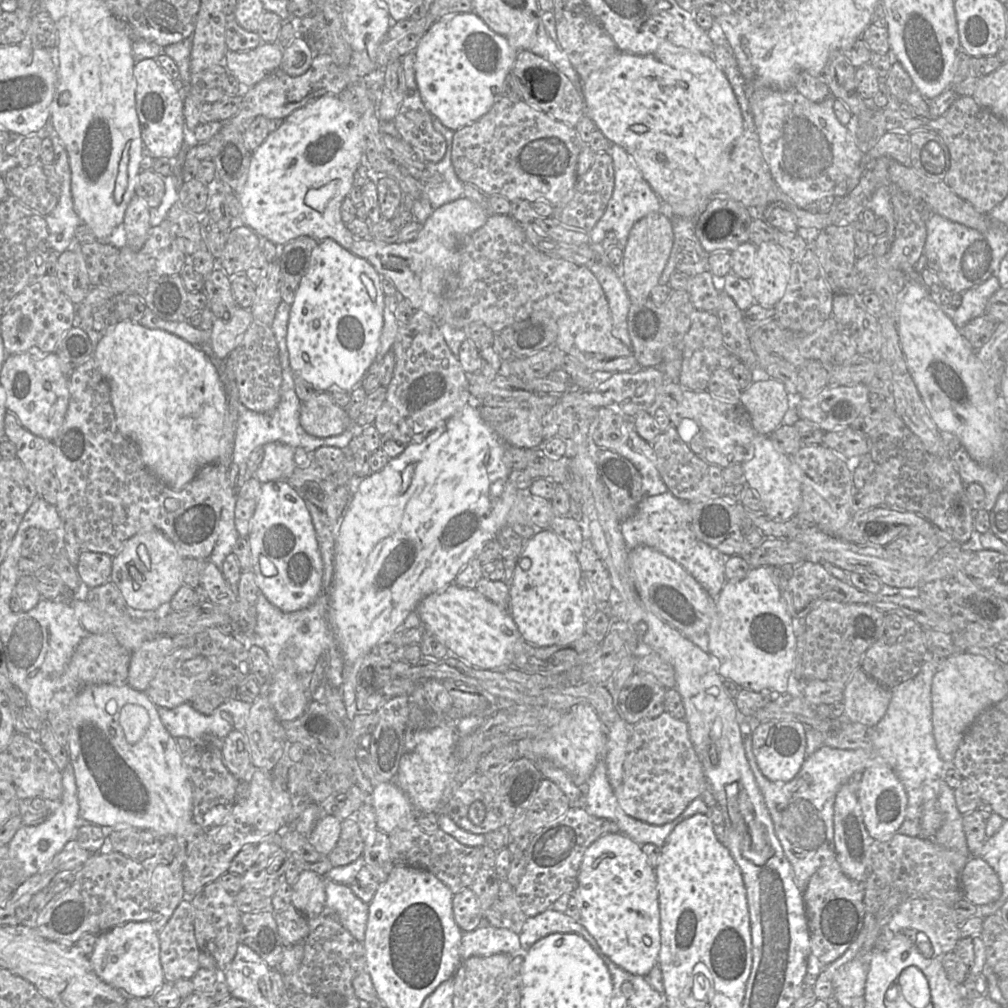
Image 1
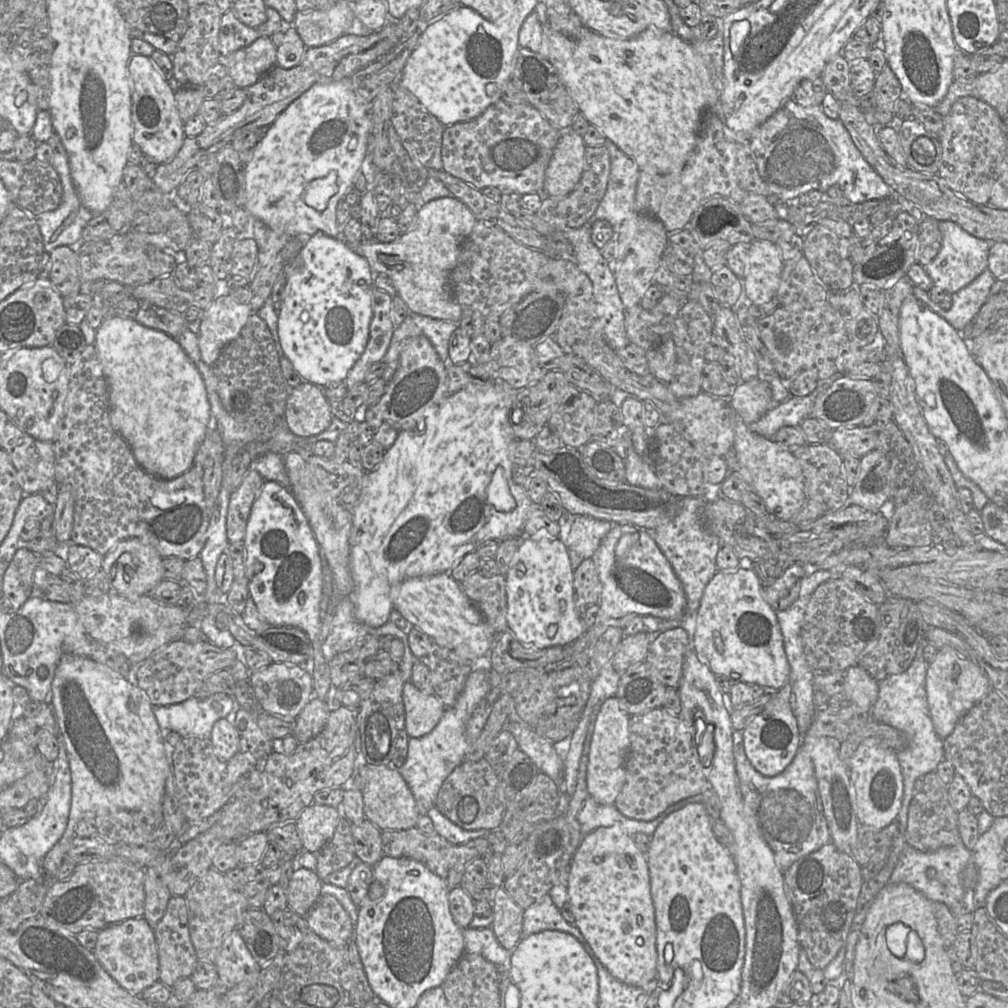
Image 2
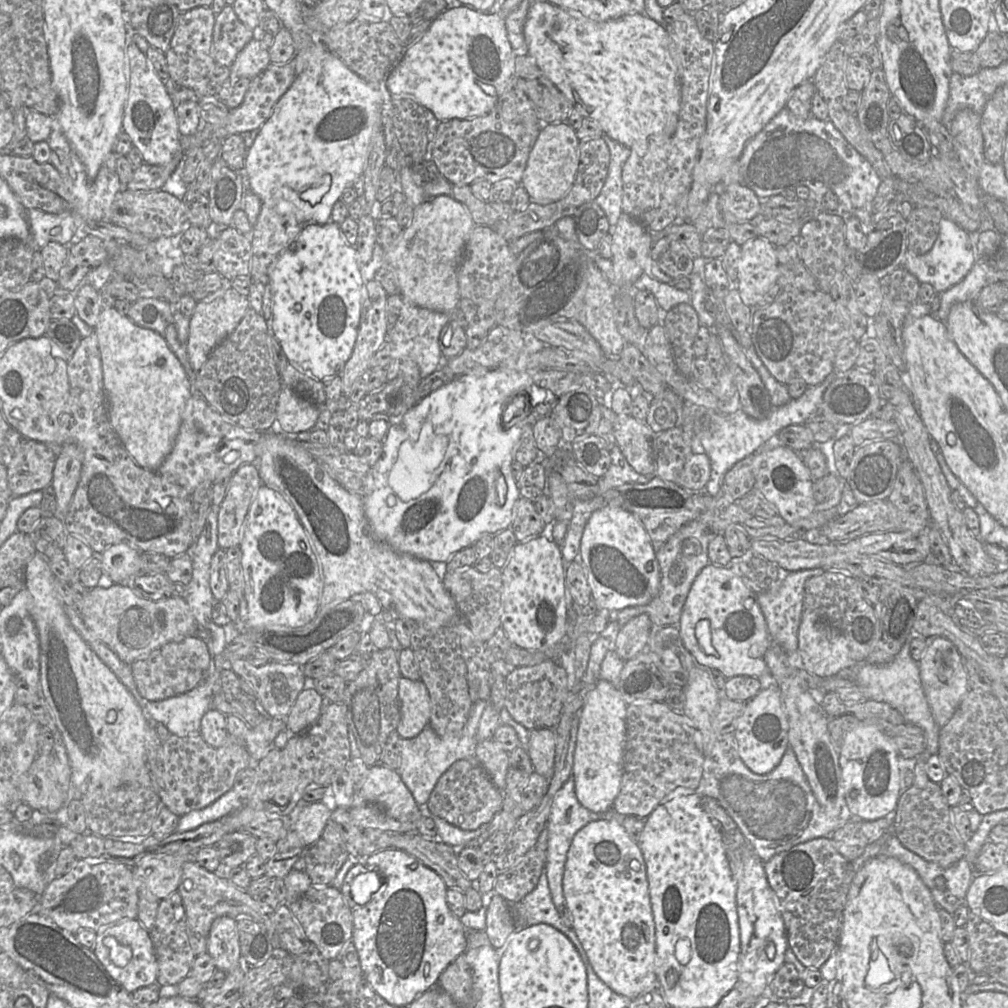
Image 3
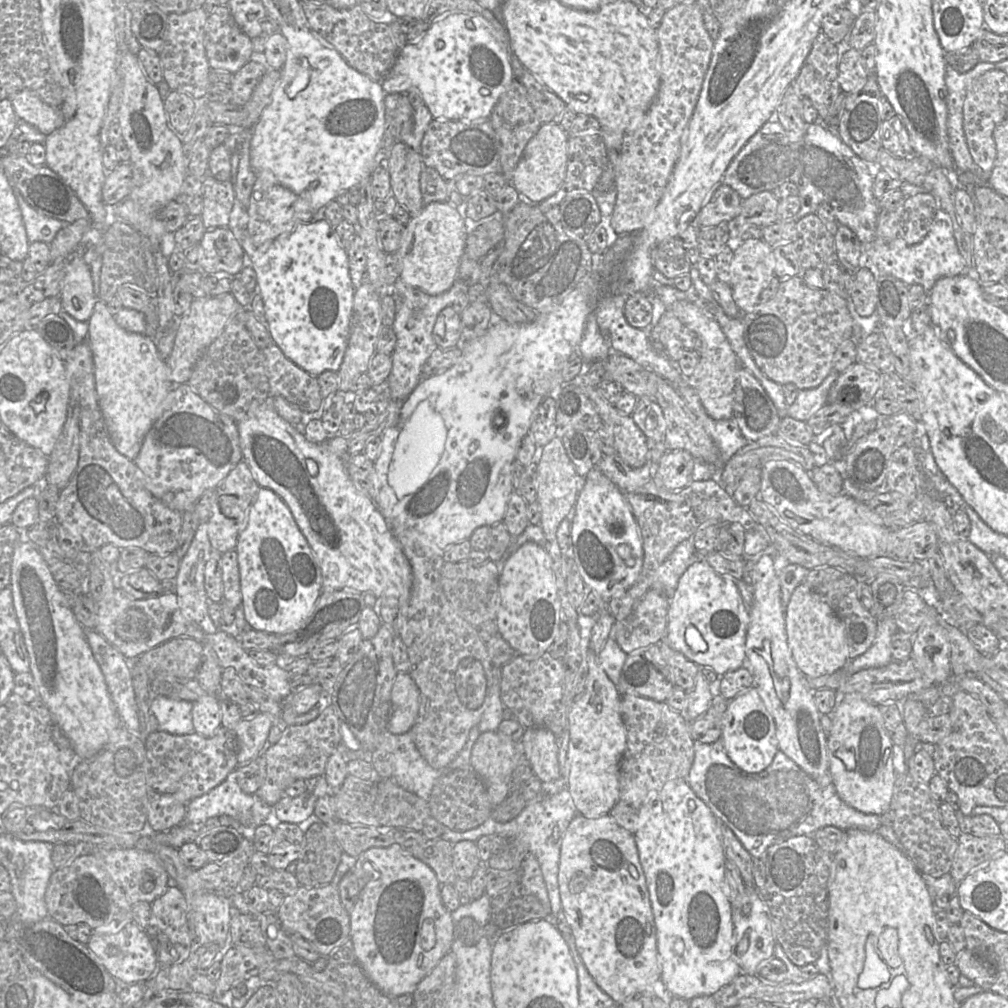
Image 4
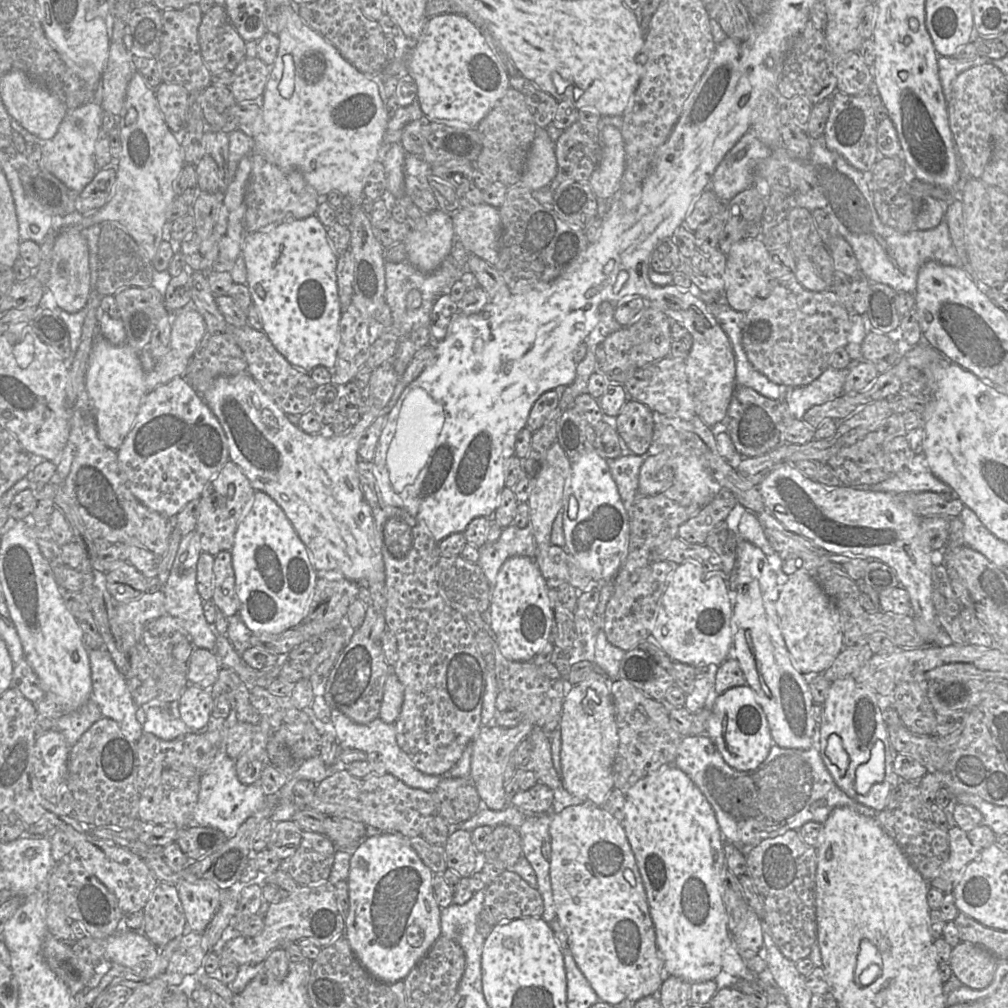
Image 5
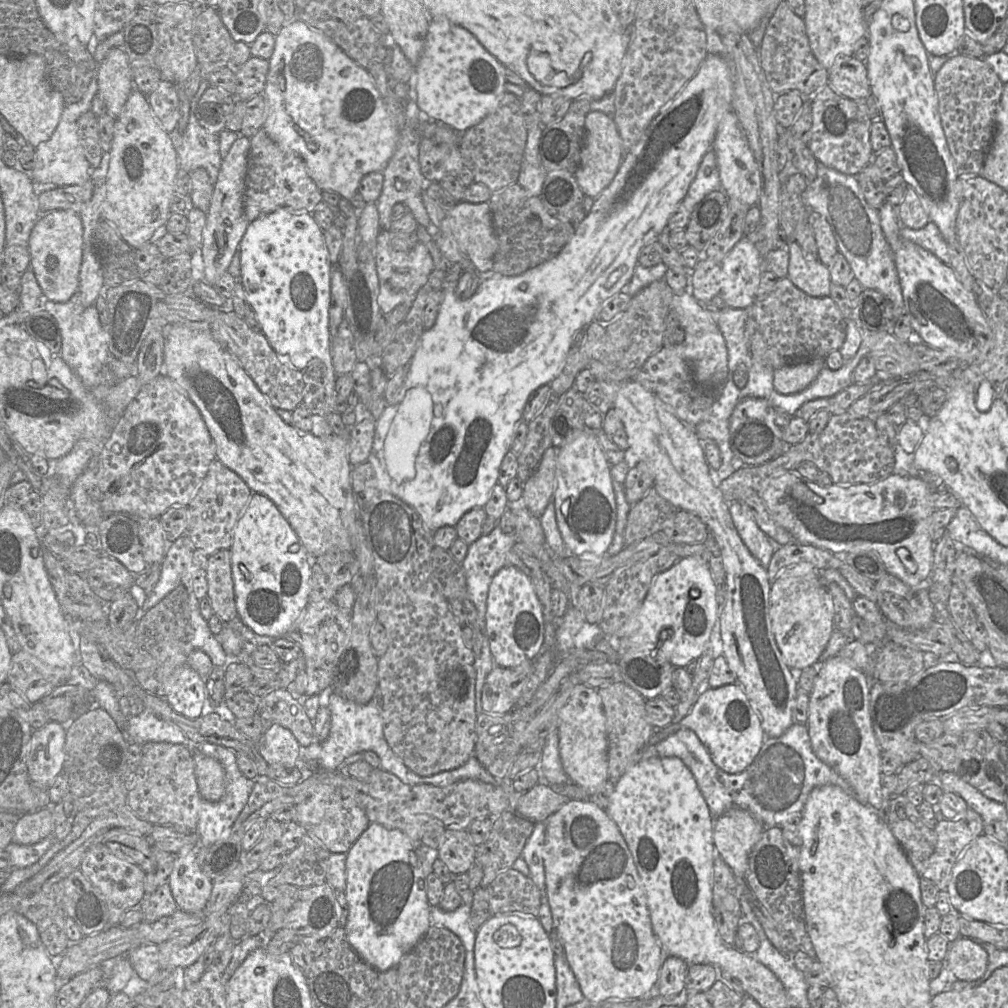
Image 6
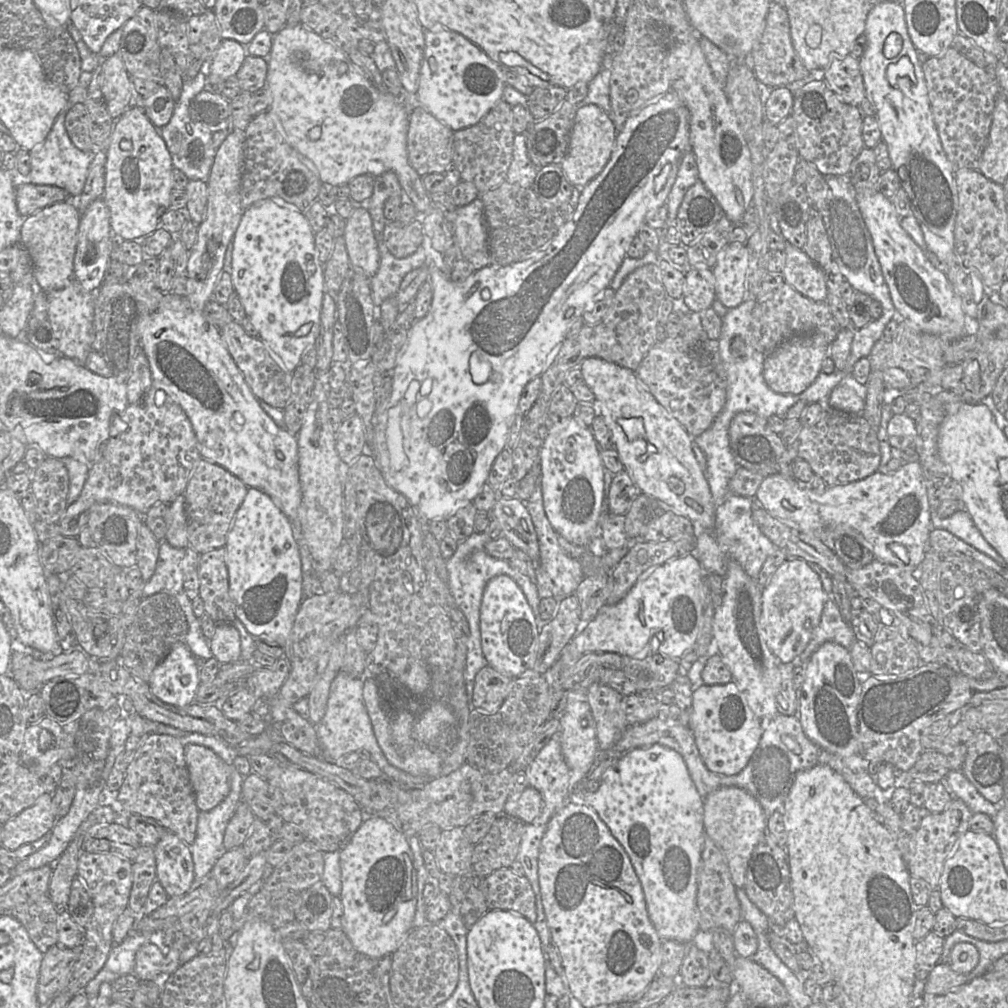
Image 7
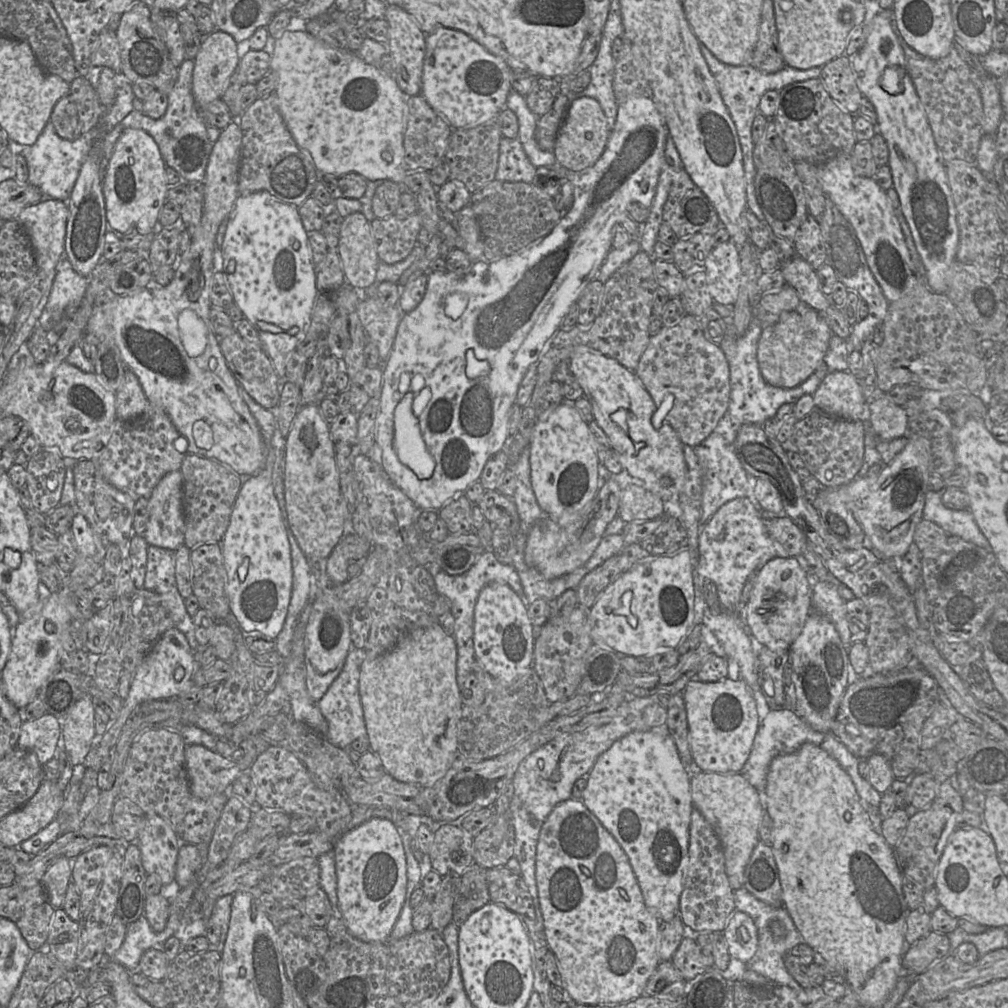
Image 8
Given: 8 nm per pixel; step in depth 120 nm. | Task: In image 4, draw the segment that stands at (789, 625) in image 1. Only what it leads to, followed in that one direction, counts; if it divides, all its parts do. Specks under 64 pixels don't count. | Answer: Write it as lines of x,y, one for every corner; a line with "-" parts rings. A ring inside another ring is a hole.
698,559
682,574
669,599
666,640
698,666
712,668
724,675
743,666
749,608
729,575
715,571
705,560

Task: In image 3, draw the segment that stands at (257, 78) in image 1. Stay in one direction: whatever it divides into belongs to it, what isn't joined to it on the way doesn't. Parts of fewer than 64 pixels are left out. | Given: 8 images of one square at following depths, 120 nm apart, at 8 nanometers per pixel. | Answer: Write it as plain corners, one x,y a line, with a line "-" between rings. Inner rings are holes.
252,39
237,55
233,64
230,67
234,78
248,78
252,80
262,73
271,63
269,50
264,49
261,43

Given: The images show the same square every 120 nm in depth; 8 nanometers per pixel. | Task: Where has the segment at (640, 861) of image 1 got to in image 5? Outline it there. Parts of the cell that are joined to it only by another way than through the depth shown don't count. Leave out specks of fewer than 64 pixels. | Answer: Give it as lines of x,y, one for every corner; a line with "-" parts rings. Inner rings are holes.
582,803
551,813
550,836
550,878
556,918
567,934
576,964
599,1001
618,1006
625,1000
636,1002
651,996
668,974
657,947
644,884
622,823
603,807

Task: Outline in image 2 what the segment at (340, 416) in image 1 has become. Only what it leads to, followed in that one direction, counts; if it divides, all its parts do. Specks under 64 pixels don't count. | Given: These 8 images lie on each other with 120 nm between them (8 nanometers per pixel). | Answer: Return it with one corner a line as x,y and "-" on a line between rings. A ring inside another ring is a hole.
302,381
291,388
284,413
290,431
297,436
314,436
326,430
333,419
324,389

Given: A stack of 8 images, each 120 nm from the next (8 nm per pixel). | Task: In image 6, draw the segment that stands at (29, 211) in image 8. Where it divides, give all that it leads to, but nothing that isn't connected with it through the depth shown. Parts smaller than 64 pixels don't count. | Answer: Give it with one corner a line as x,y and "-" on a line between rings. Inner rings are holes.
53,210
43,213
34,225
27,246
30,269
48,300
64,303
78,291
83,247
82,221
79,214
73,211

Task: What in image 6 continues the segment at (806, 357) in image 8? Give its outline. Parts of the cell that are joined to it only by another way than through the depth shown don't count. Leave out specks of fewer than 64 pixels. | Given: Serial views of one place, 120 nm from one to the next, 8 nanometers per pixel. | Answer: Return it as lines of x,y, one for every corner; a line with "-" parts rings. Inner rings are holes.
815,358
777,369
773,373
774,389
781,395
800,393
812,384
824,367
824,359

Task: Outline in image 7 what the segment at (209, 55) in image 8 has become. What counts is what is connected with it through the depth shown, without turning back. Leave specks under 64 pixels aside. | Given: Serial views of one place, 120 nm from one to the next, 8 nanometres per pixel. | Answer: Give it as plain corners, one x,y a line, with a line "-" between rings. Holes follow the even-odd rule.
223,39
206,64
207,87
213,88
239,71
246,52
244,46
233,39

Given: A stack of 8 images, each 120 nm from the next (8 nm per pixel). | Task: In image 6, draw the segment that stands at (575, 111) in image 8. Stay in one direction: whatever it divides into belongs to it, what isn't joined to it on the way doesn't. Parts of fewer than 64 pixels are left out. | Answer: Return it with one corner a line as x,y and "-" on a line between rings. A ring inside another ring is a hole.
589,111
585,115
585,135
580,165
574,172
584,195
596,198
614,179
622,159
622,141
613,117
601,111

